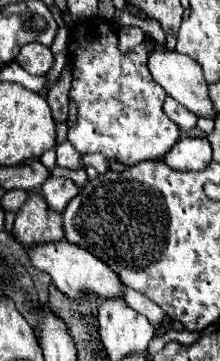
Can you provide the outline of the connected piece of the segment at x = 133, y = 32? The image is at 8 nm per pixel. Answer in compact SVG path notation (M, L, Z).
M124 26L120 28L120 50L122 52L130 52L136 44L144 42L144 32L140 28L134 28L134 26Z

